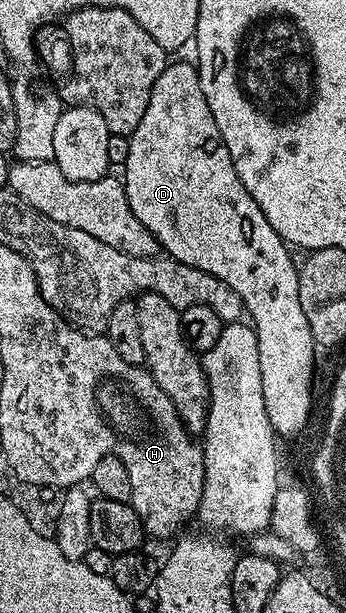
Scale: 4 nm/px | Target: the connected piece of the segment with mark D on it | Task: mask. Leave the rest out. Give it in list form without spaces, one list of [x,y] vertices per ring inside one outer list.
[[[168,61],[167,68],[157,76],[157,84],[153,84],[149,108],[145,108],[141,124],[129,135],[129,160],[125,167],[129,208],[133,208],[133,216],[149,228],[166,257],[201,268],[201,272],[209,272],[209,276],[217,276],[217,280],[229,284],[229,288],[241,296],[246,317],[251,317],[250,325],[259,338],[262,388],[269,424],[279,436],[304,433],[313,397],[311,377],[315,374],[317,345],[298,296],[297,262],[291,259],[292,251],[283,238],[277,236],[273,224],[265,220],[265,212],[257,208],[257,200],[245,192],[245,184],[241,184],[229,148],[225,148],[213,120],[213,112],[209,112],[209,104],[205,104],[198,69],[187,62]]]

